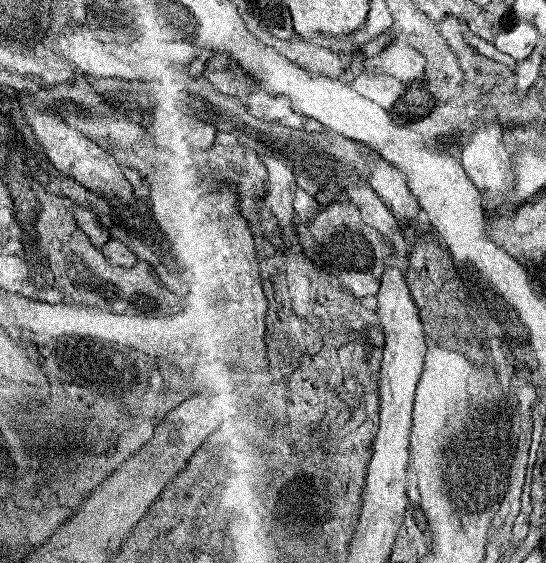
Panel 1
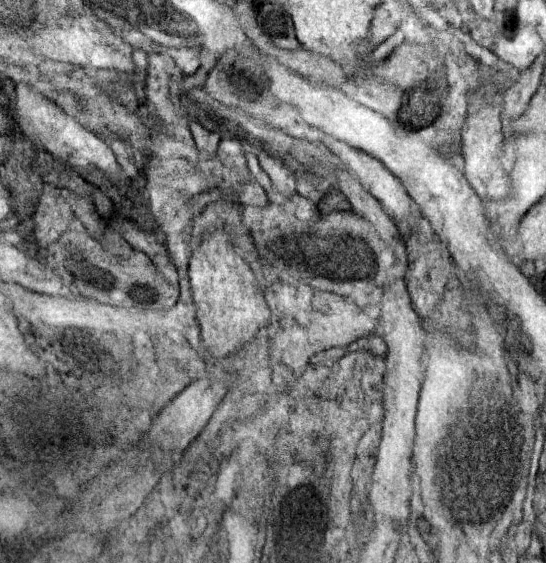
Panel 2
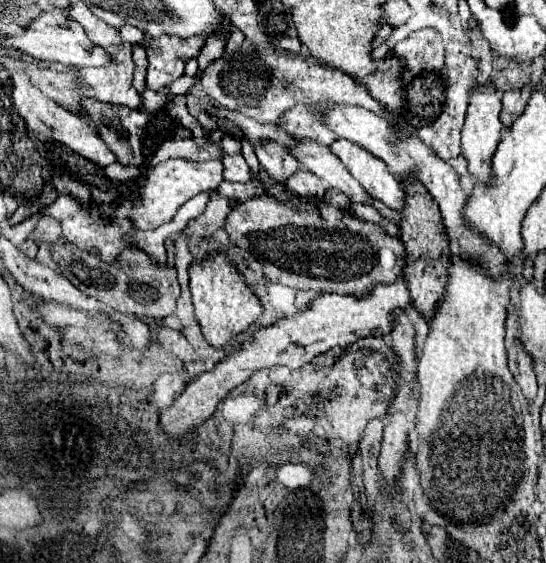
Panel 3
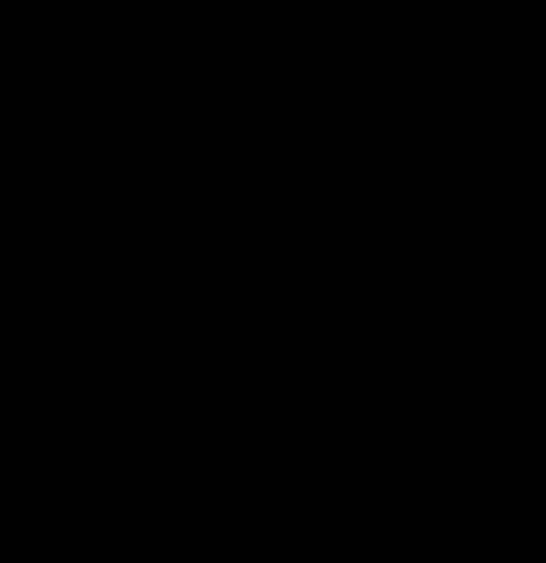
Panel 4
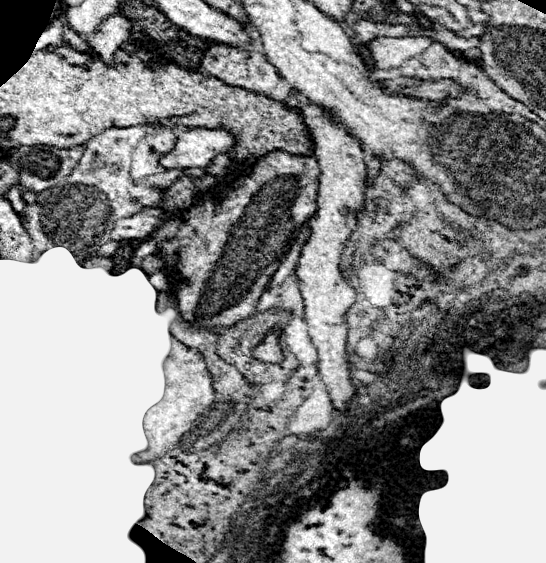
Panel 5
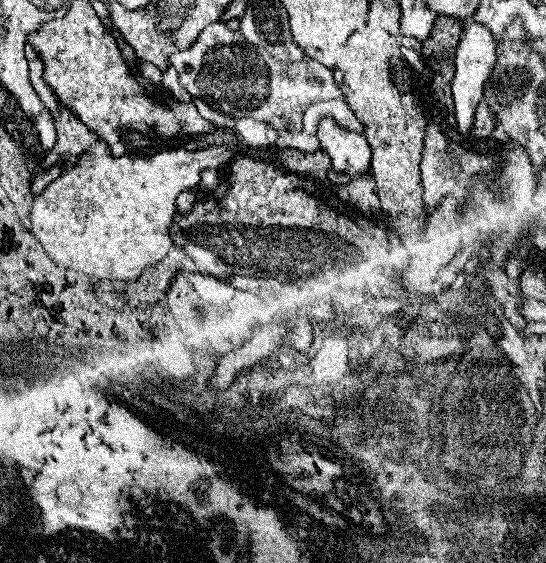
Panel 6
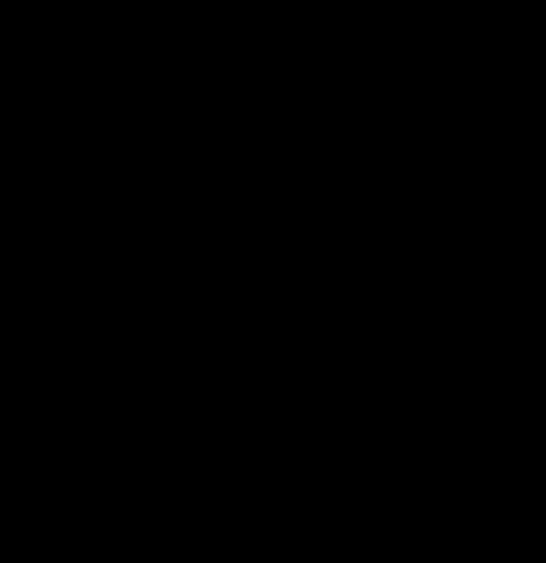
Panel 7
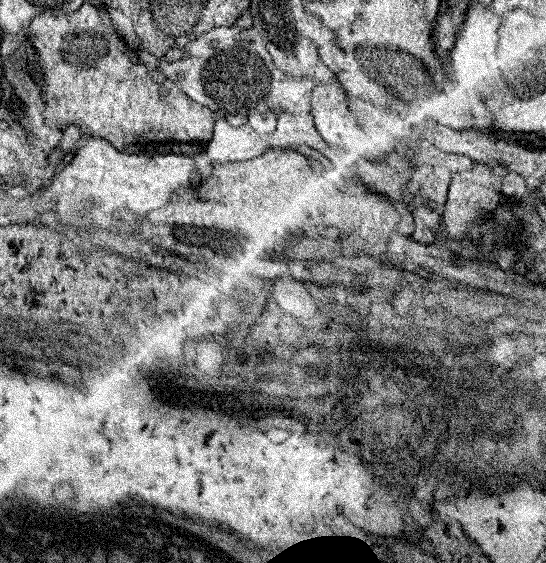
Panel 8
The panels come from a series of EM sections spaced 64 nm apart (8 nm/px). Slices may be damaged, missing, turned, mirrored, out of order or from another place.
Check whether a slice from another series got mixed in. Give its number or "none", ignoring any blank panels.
none

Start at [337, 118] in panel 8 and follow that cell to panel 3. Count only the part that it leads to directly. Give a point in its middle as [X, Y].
[372, 172]

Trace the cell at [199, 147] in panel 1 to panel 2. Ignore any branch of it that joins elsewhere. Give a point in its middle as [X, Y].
[207, 142]

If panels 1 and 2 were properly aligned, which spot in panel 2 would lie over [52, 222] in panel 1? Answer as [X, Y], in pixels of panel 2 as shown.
[50, 213]

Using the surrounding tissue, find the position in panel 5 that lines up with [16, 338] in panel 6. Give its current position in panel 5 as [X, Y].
[212, 527]

